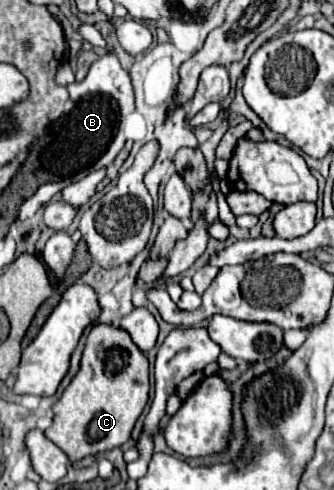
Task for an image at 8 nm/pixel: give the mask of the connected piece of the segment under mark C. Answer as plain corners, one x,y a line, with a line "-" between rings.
96,324
86,340
80,372
52,406
54,420
44,436
52,440
70,462
122,446
148,402
148,358
130,342
124,330

